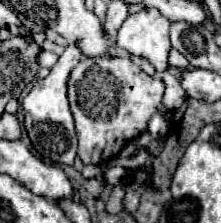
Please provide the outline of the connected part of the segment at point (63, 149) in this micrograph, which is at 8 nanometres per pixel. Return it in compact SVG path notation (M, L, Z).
M69 44L65 52L59 56L57 64L49 70L45 78L35 80L31 92L23 98L23 114L25 114L25 130L29 134L29 140L33 148L39 152L41 158L45 158L51 164L73 164L77 156L77 136L75 136L75 124L67 102L65 92L65 80L69 78L69 72L73 70L73 64L83 60L83 54L77 44Z

